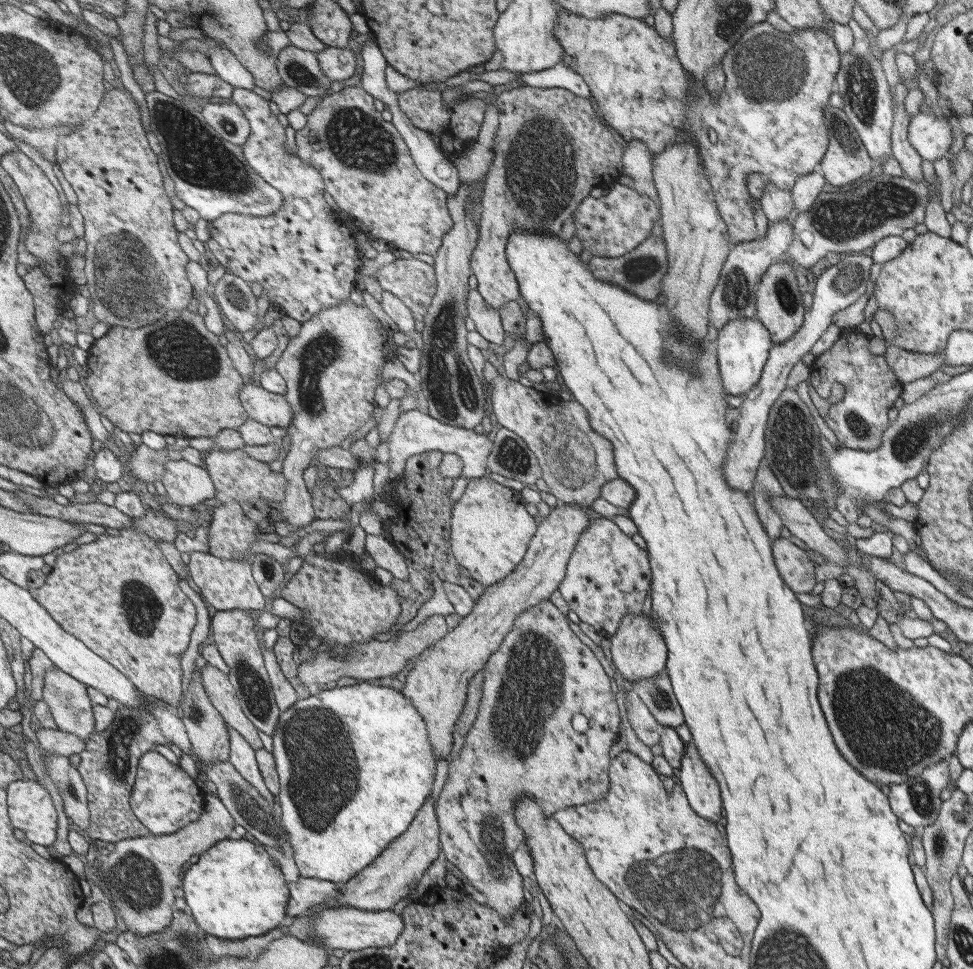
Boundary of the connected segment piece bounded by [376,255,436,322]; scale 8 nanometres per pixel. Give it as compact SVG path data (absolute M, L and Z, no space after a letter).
M395 256L392 263L379 267L376 280L384 291L401 299L414 320L423 322L435 294L435 274L425 262Z

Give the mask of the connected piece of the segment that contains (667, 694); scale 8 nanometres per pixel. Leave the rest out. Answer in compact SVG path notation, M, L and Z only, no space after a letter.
M667 670L659 671L655 677L632 682L632 692L645 704L651 716L660 726L675 727L684 724L684 714L670 686Z

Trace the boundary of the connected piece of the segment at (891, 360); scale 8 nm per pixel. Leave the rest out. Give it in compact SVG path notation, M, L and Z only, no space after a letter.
M889 345L882 356L901 385L923 378L938 368L943 368L943 355L939 353L935 355L913 353L895 345Z

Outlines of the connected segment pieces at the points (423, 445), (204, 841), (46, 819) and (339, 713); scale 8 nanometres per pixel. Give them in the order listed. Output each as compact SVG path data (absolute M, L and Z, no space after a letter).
M412 409L404 410L398 415L391 432L386 438L389 476L396 481L404 474L404 462L411 455L419 453L430 454L433 452L456 454L461 458L463 466L461 473L457 477L477 478L483 477L487 472L487 456L489 449L493 447L493 442L485 434L477 434L473 430L457 428L448 424L441 424L435 418L431 418L424 410Z
M205 794L204 798L204 812L199 820L181 828L174 834L121 839L121 841L114 843L115 849L103 861L102 874L110 892L107 892L107 896L110 894L113 908L121 916L127 930L135 932L137 937L158 933L171 926L175 910L175 892L173 890L177 890L183 884L183 868L185 868L185 864L193 858L193 854L201 856L207 849L213 847L214 844L227 839L227 836L231 834L231 830L237 824L235 818L233 818L233 814L229 812L229 809L223 802L220 802L219 798L214 798L210 794Z
M24 778L11 783L8 792L13 826L22 830L30 842L53 846L57 841L59 814L47 788L37 780Z
M362 681L354 686L337 687L301 699L281 713L273 736L273 747L272 753L281 778L281 792L277 800L285 812L283 826L289 834L303 828L311 830L305 840L301 840L311 844L291 844L301 877L319 878L335 884L348 883L385 850L389 841L407 829L425 796L431 792L435 762L427 740L425 722L400 692L385 686L372 686Z

